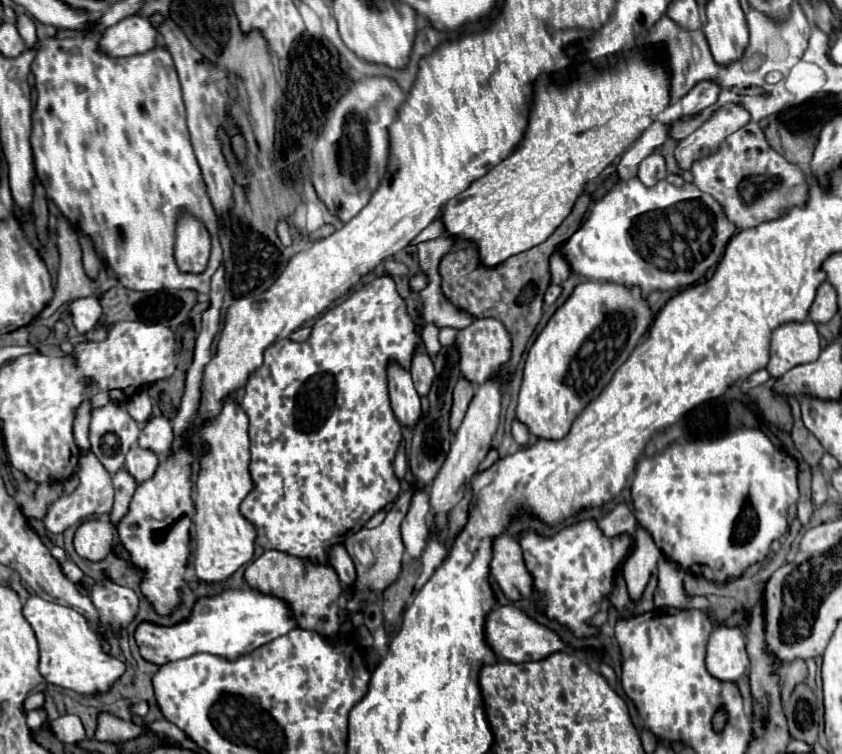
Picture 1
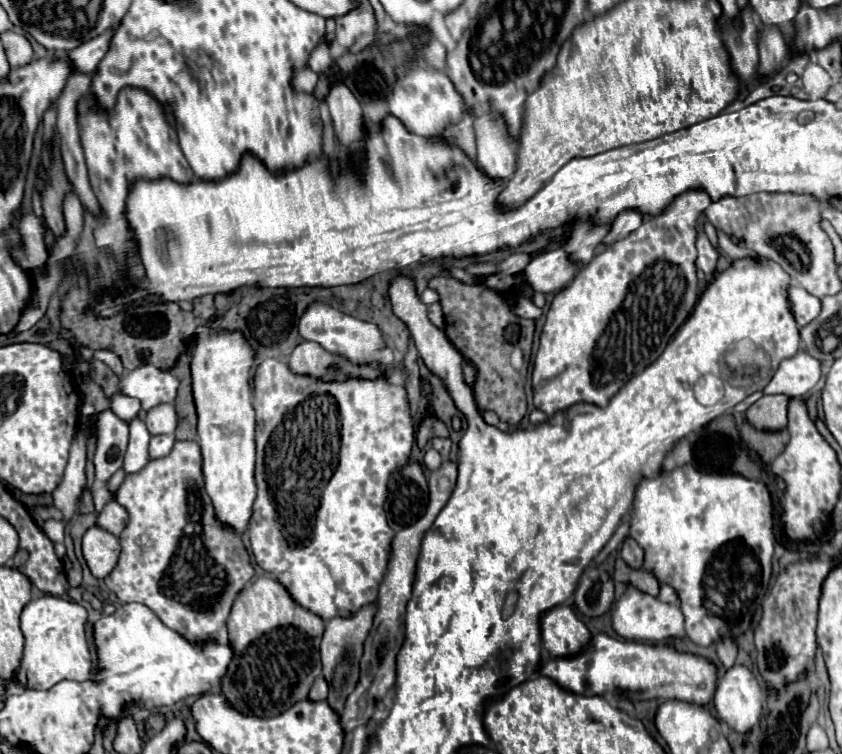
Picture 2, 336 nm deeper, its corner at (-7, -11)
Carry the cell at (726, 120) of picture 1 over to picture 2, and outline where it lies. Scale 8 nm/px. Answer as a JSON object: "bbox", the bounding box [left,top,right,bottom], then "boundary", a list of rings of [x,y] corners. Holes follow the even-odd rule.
{"bbox":[532,190,710,416],"boundary":[[[688,190],[674,198],[658,216],[646,220],[636,232],[614,242],[606,252],[588,262],[570,286],[556,294],[546,314],[546,324],[540,334],[540,348],[534,358],[532,388],[534,406],[548,416],[564,406],[588,402],[606,406],[608,400],[630,378],[650,366],[672,340],[680,324],[692,312],[698,300],[696,280],[696,220],[710,206],[710,196],[704,190]]]}

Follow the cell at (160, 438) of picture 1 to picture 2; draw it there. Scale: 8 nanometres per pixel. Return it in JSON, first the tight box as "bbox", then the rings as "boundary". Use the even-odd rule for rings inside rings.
{"bbox":[146,404,176,436],"boundary":[[[160,404],[160,406],[152,408],[152,410],[148,410],[146,426],[148,426],[148,432],[152,436],[158,436],[158,434],[174,434],[174,430],[176,430],[174,404]]]}

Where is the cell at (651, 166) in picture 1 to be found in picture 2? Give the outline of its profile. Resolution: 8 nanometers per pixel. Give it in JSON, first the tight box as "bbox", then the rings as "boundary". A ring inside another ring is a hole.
{"bbox":[604,210,642,244],"boundary":[[[624,210],[624,212],[620,212],[616,216],[616,220],[612,224],[612,230],[608,232],[604,242],[610,244],[610,242],[616,242],[616,240],[622,240],[630,232],[634,232],[640,224],[642,224],[642,212],[638,212],[638,210]]]}

